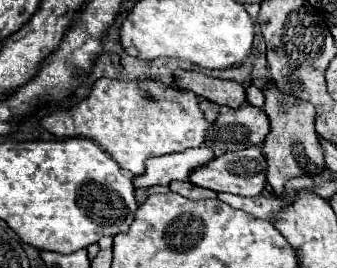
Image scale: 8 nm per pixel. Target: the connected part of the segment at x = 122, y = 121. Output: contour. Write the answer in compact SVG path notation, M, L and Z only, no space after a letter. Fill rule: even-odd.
M98 79L90 95L82 99L77 105L59 109L52 115L42 117L40 125L54 133L56 137L88 137L96 141L122 169L130 171L132 175L142 175L144 173L144 161L148 157L156 155L166 155L166 153L180 153L190 147L200 147L204 143L204 135L208 129L208 121L204 119L200 107L198 107L198 97L192 95L190 91L174 89L172 85L164 85L160 81L118 81L118 79Z

